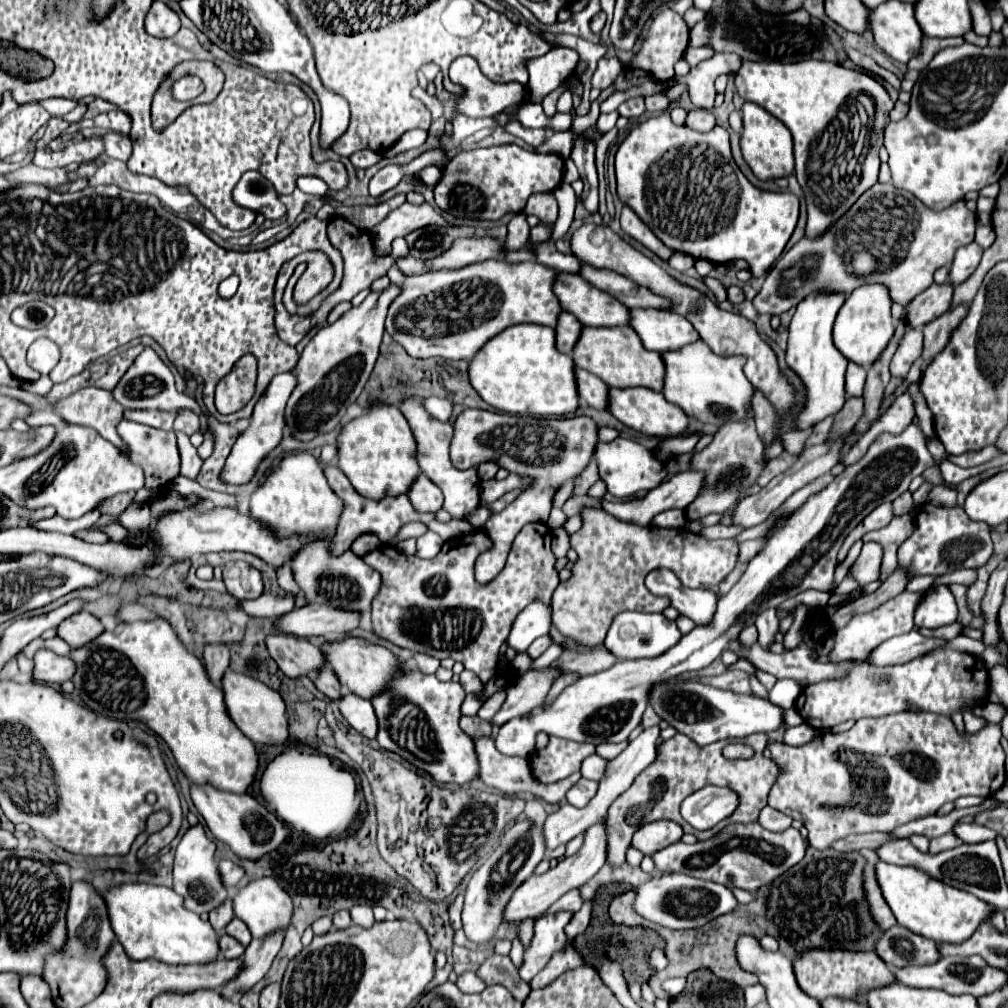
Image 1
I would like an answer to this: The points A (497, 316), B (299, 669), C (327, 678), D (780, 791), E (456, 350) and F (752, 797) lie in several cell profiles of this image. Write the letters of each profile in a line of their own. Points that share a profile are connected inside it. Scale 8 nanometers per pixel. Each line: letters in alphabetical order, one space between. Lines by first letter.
A E
B
C
D
F

